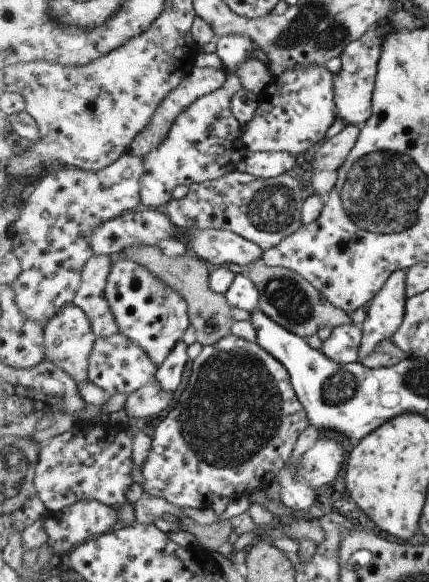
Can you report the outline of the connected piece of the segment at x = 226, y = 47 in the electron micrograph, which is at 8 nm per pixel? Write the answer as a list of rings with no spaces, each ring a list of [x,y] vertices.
[[[231,34],[219,38],[216,54],[224,63],[222,87],[200,97],[182,111],[176,117],[166,141],[143,158],[146,173],[141,181],[141,203],[144,206],[166,206],[178,185],[190,187],[196,183],[221,179],[239,170],[238,165],[246,157],[248,148],[243,141],[244,125],[232,113],[232,97],[244,89],[238,69],[255,49],[252,39],[242,35]]]

